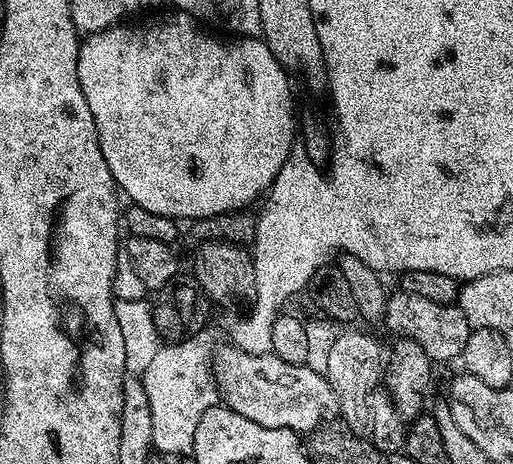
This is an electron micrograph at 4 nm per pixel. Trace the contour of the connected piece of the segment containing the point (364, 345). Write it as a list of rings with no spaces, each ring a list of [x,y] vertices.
[[[360,331],[339,332],[329,347],[328,369],[325,375],[331,387],[338,411],[344,415],[343,424],[356,436],[368,438],[371,432],[369,395],[377,390],[384,375],[384,351],[377,341]]]

